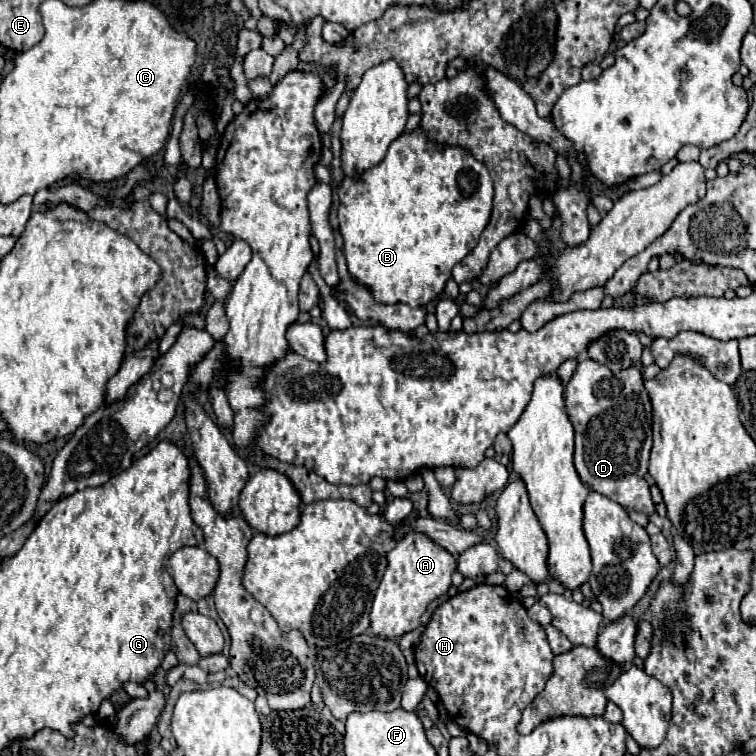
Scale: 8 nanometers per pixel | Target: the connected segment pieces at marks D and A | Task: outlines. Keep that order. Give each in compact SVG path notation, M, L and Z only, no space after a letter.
M583 358L565 386L565 402L567 414L575 428L575 470L581 482L591 490L615 500L625 510L637 510L651 516L655 512L655 506L645 482L651 450L651 402L643 388L641 370L631 366L627 370L611 372L607 366Z
M421 532L407 534L395 544L393 550L387 552L387 570L373 598L371 632L375 636L397 640L403 634L415 630L419 626L421 614L427 610L427 604L449 590L455 568L455 558L431 538L423 536Z

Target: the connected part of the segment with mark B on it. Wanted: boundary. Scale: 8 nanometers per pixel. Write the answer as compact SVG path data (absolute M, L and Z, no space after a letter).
M417 128L411 134L401 134L389 146L387 156L377 166L369 168L363 174L361 182L357 182L353 178L345 178L341 182L341 188L339 188L339 198L341 198L339 226L341 226L341 236L343 236L343 250L345 250L345 258L347 258L347 268L349 268L349 276L353 278L353 282L367 286L377 304L399 304L399 302L403 302L403 304L409 304L413 308L419 308L419 306L429 304L431 300L435 300L443 292L445 282L451 276L451 268L457 262L461 262L477 246L477 240L479 240L483 228L489 224L491 204L493 204L493 182L489 178L487 168L481 162L477 162L471 154L467 154L463 148L449 148L449 146L437 148L437 146L429 144L425 134L423 134L423 130Z

